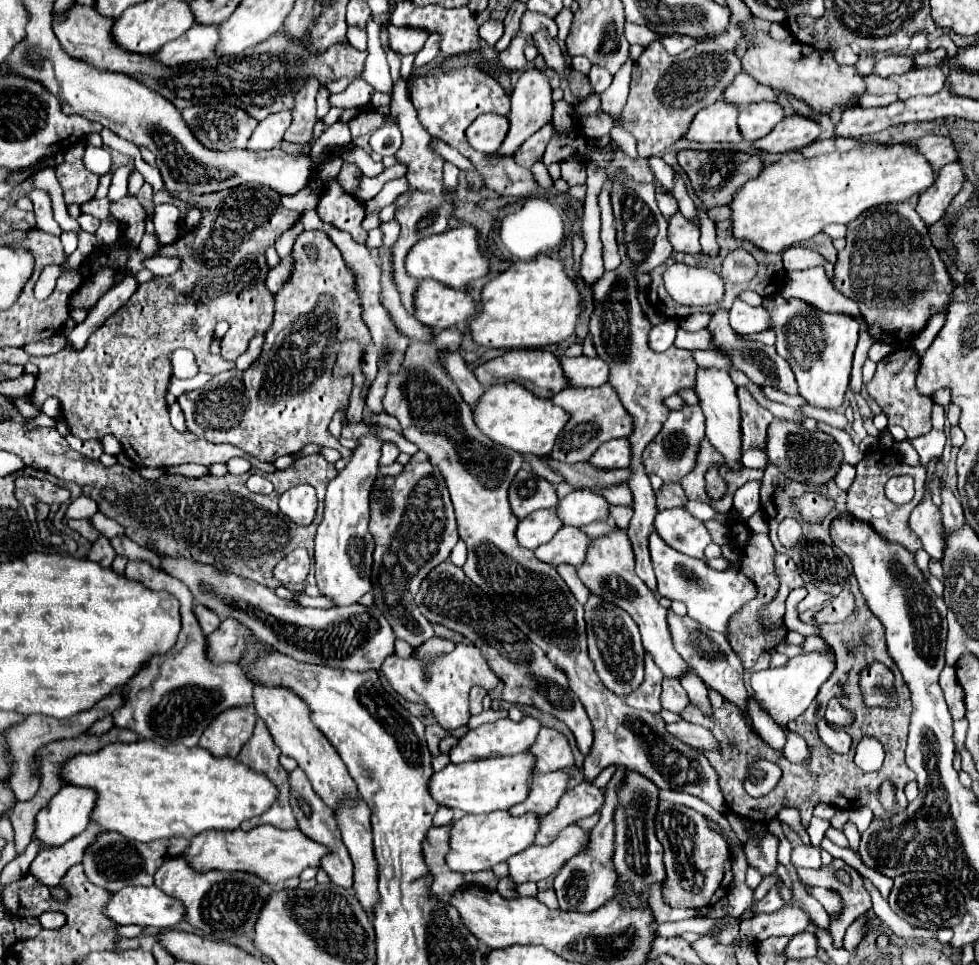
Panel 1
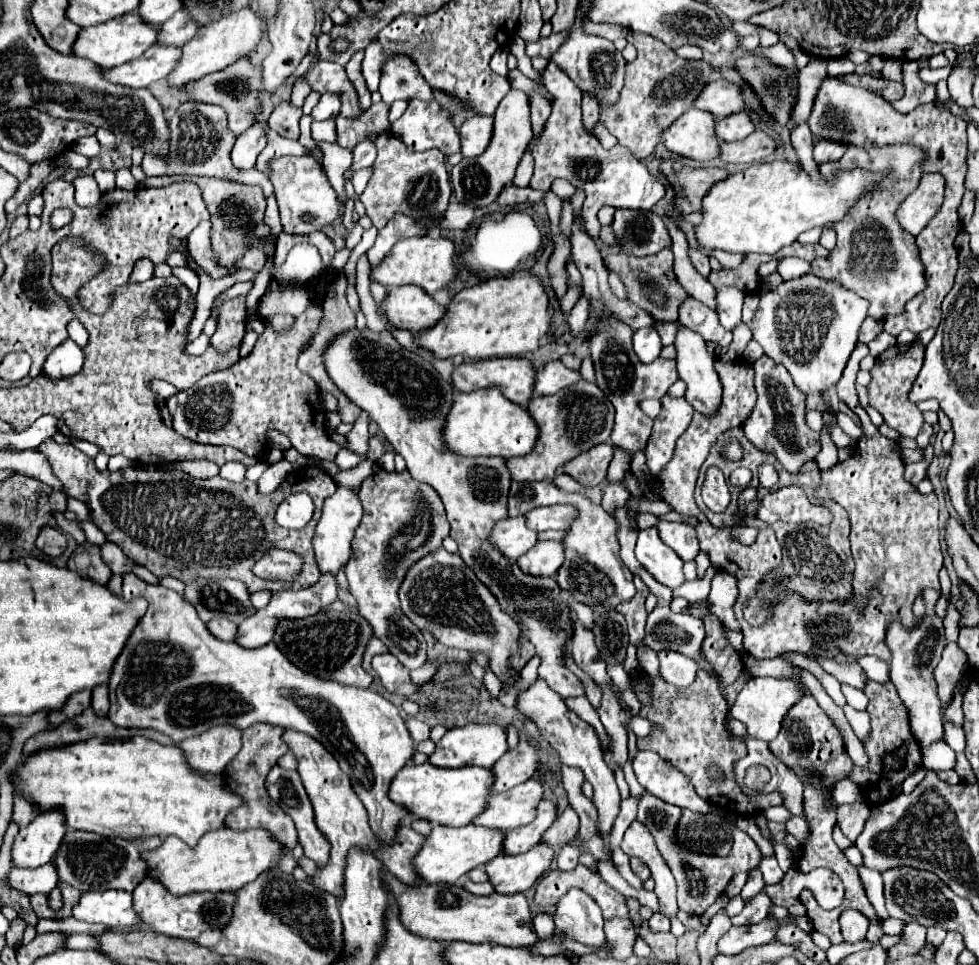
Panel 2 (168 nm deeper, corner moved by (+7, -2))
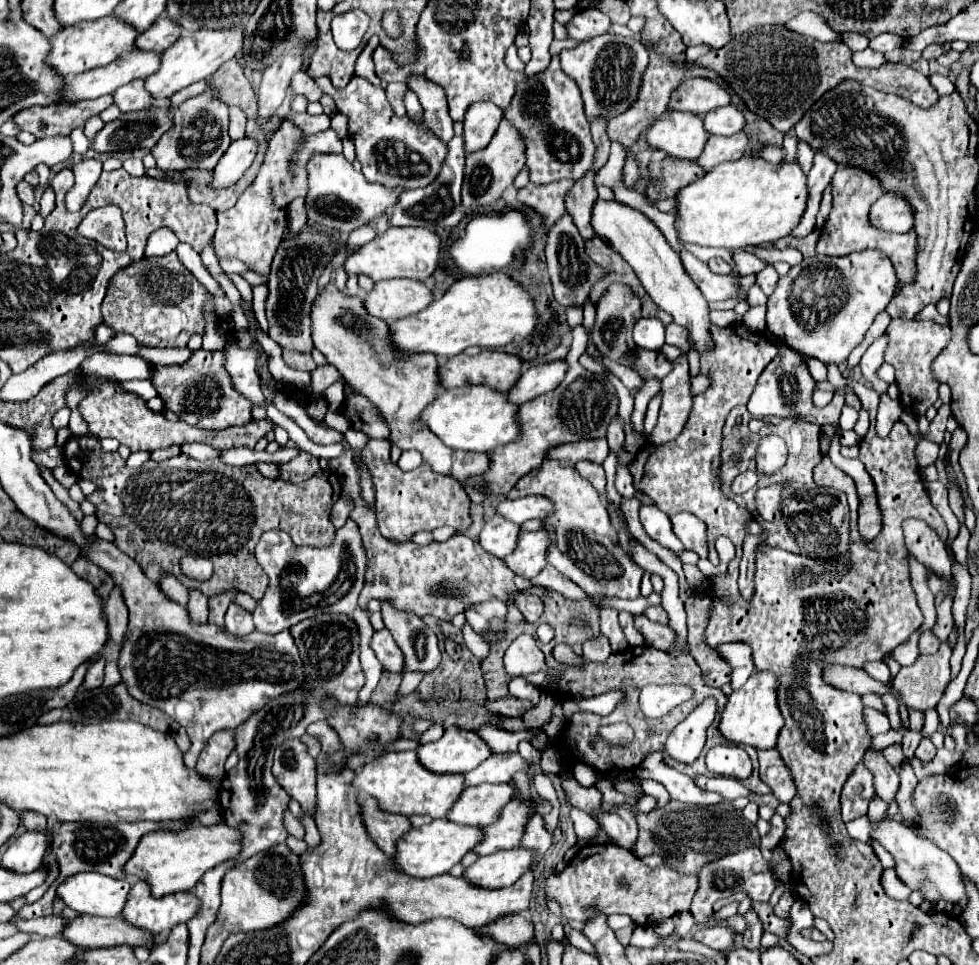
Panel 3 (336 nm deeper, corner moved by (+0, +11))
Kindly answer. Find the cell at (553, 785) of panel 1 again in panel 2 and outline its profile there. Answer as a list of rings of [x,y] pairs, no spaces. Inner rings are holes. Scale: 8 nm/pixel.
[[[526,780],[512,790],[492,794],[486,800],[486,810],[478,814],[478,818],[474,818],[474,824],[504,832],[524,826],[534,818],[536,806],[542,800],[542,792],[542,782]]]

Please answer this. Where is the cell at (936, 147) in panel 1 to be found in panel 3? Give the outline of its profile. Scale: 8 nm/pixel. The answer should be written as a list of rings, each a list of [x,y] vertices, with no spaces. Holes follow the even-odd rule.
[[[849,165],[839,167],[837,173],[833,175],[833,211],[831,211],[831,215],[823,227],[823,233],[819,237],[817,253],[829,255],[829,257],[841,257],[841,255],[849,255],[853,251],[877,249],[891,259],[897,279],[899,279],[899,287],[903,287],[903,285],[909,285],[915,281],[917,233],[915,231],[909,231],[903,235],[889,233],[889,231],[883,231],[883,229],[877,229],[871,225],[869,209],[883,193],[885,193],[885,189],[881,187],[881,183],[877,183],[873,173],[859,169],[859,167],[849,167]]]

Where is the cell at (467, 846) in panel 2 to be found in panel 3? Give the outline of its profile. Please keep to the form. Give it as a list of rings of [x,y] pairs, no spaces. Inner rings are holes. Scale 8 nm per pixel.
[[[433,819],[429,825],[423,825],[419,829],[411,829],[401,841],[397,843],[397,867],[405,871],[411,877],[427,879],[435,875],[449,873],[453,865],[461,863],[461,859],[473,851],[481,841],[485,833],[483,829],[477,829],[473,825],[457,825],[447,819]]]

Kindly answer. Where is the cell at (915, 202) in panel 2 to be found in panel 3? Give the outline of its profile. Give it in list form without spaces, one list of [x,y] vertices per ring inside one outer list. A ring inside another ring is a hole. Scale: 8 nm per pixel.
[[[889,191],[871,207],[869,219],[879,229],[893,231],[893,233],[907,233],[913,229],[915,211],[905,195]]]

